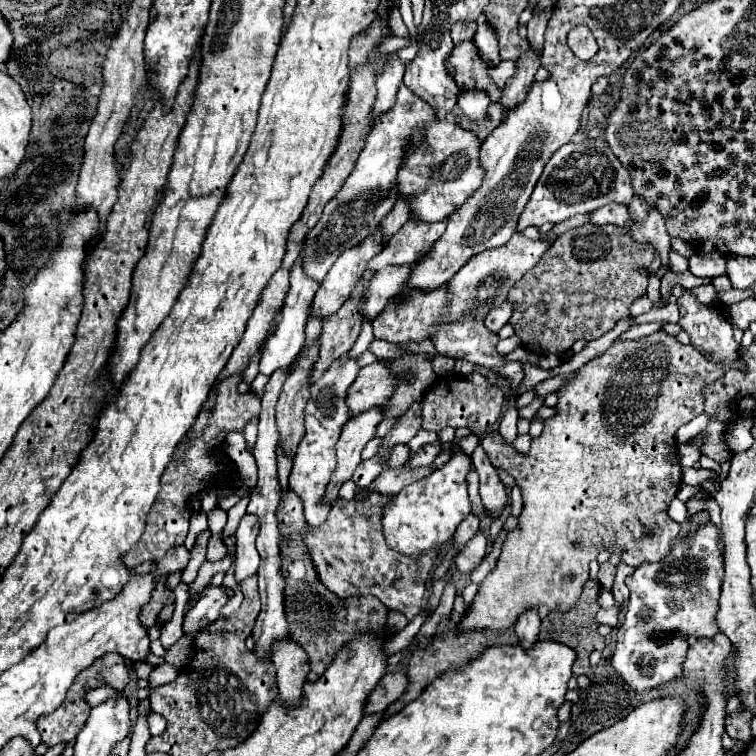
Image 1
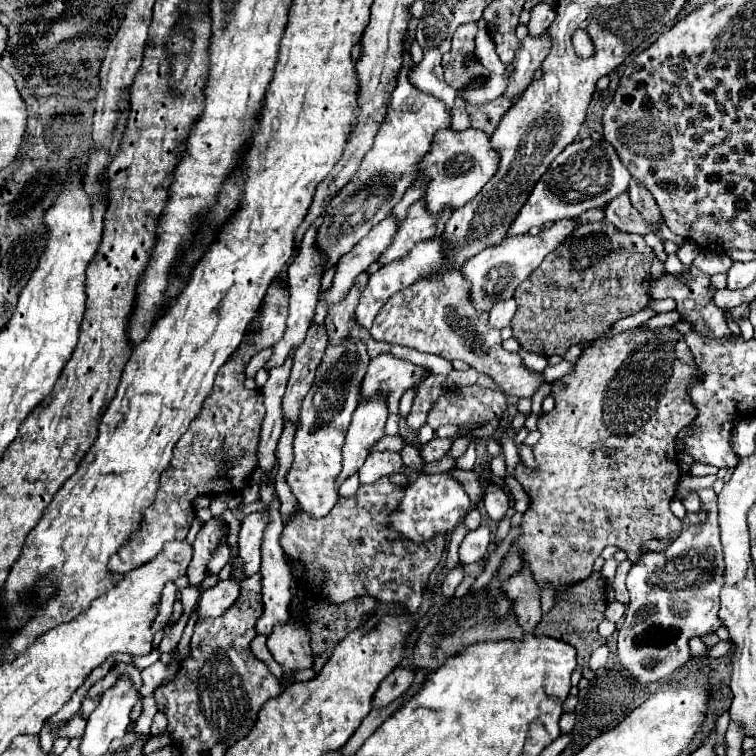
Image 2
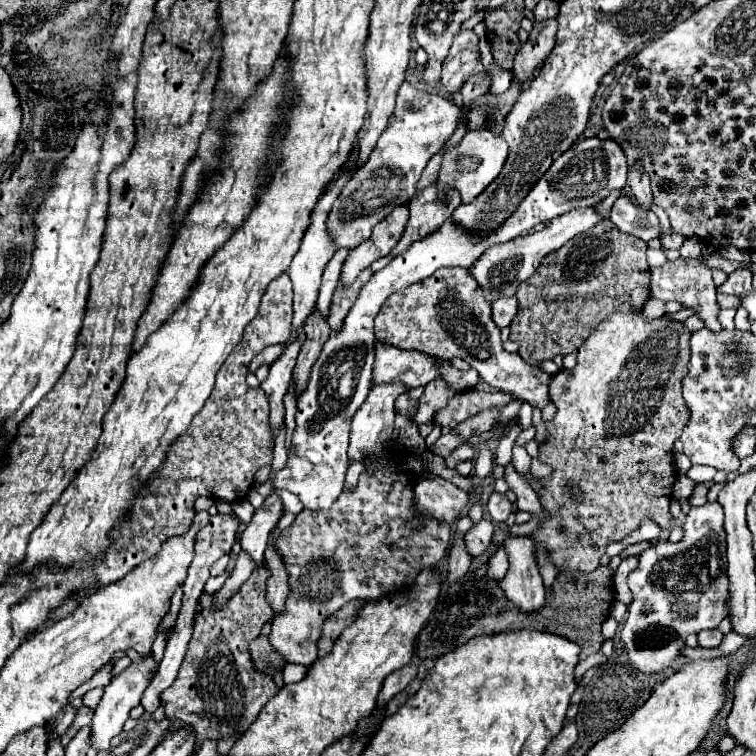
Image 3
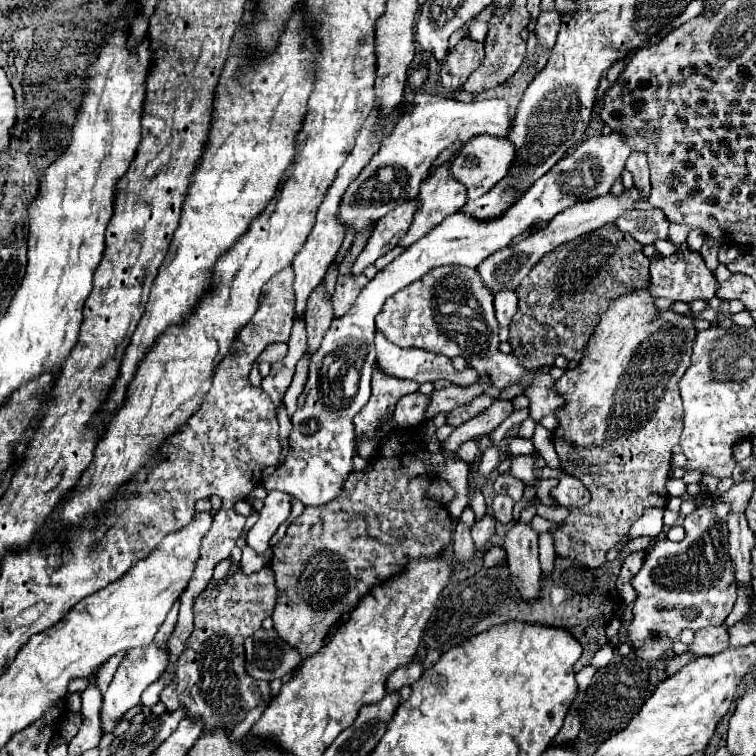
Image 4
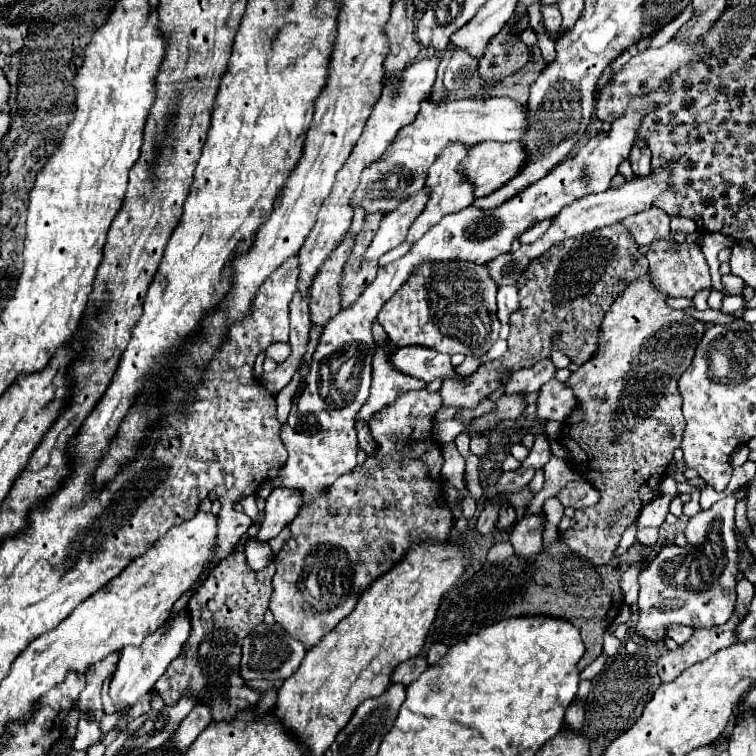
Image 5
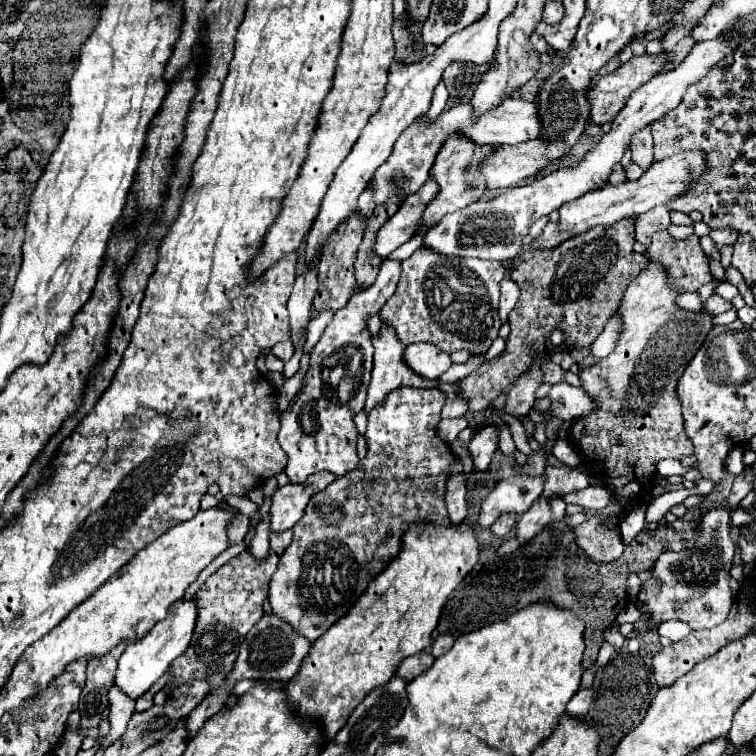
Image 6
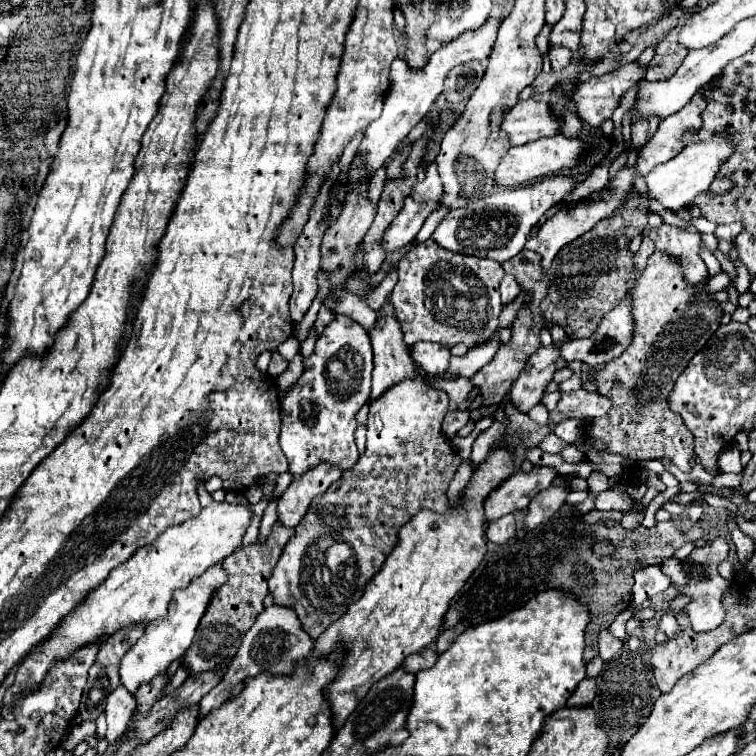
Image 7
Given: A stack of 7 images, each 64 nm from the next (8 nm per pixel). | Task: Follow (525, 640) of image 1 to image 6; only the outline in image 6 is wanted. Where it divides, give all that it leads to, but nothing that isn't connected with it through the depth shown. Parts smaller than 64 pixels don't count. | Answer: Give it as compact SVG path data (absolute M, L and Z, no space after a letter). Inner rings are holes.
M554 494L554 496L540 496L532 506L530 510L520 518L518 522L518 530L516 530L516 536L520 542L528 542L534 534L538 534L552 518L552 510L550 510L550 500L554 498L560 498L560 494Z

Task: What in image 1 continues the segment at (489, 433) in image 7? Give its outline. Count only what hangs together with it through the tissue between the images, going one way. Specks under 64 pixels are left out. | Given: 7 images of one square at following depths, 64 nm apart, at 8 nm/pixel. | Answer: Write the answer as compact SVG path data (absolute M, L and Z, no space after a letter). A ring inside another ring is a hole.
M434 464L430 466L418 466L418 468L410 468L410 466L402 466L402 468L396 468L396 470L384 470L368 488L360 488L360 494L364 496L368 490L380 490L388 496L400 492L404 486L412 484L414 480L420 480L428 474L432 474L436 470Z

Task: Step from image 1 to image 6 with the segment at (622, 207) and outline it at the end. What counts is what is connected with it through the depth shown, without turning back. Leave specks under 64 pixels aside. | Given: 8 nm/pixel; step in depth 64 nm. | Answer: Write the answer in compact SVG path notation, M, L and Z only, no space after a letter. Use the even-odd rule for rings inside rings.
M656 206L636 218L636 240L644 244L646 248L650 246L650 236L656 230L666 230L670 226L670 214L666 206Z

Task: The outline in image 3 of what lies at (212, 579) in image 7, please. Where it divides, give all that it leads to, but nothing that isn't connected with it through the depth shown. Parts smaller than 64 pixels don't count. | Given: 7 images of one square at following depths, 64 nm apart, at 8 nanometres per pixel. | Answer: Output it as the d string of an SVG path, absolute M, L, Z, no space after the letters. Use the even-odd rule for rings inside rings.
M146 654L142 656L140 664L138 662L132 662L128 668L124 668L118 676L112 678L112 682L106 686L104 690L104 696L94 712L94 718L92 718L92 748L94 750L104 750L110 746L110 740L122 732L122 726L128 718L128 712L140 704L140 696L142 692L146 690L146 686L150 684L154 672L158 670L158 662L154 660L152 654Z

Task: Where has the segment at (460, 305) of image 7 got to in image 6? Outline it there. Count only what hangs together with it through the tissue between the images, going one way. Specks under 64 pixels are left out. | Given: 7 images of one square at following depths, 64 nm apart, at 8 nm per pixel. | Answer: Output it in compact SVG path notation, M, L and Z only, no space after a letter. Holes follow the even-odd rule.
M420 246L402 262L398 288L380 310L380 318L396 328L400 342L406 346L414 342L432 342L448 354L460 348L478 354L492 346L502 326L498 318L502 278L504 266L500 262L444 256Z

